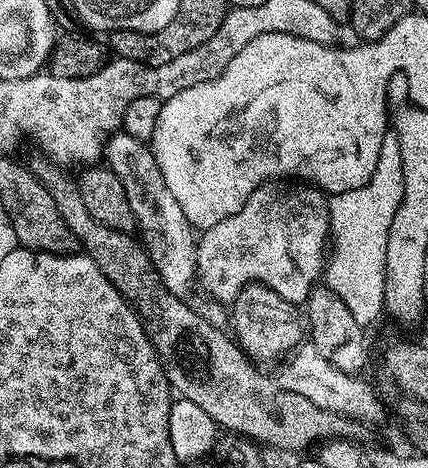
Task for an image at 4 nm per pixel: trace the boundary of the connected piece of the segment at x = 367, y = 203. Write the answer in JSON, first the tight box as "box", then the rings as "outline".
{"box":[324,133,404,329],"outline":[[[388,133],[380,145],[380,158],[376,161],[376,173],[360,189],[348,189],[348,193],[331,195],[328,199],[330,214],[330,241],[328,258],[324,268],[324,283],[344,305],[348,305],[348,313],[356,319],[363,329],[369,328],[384,311],[384,273],[388,257],[388,225],[392,225],[392,217],[396,217],[396,205],[400,205],[400,197],[404,197],[404,165],[400,165],[400,141],[396,141],[393,133]]]}

